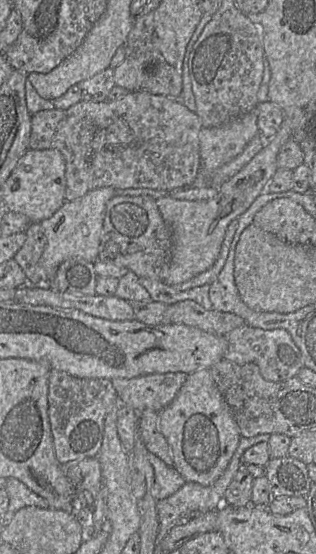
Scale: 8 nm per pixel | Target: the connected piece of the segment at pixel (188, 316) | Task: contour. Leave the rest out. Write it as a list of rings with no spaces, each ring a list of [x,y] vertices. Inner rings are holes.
[[[189,300],[168,305],[163,323],[184,324],[214,335],[225,335],[235,328],[246,325],[245,320],[239,315],[206,309]]]

